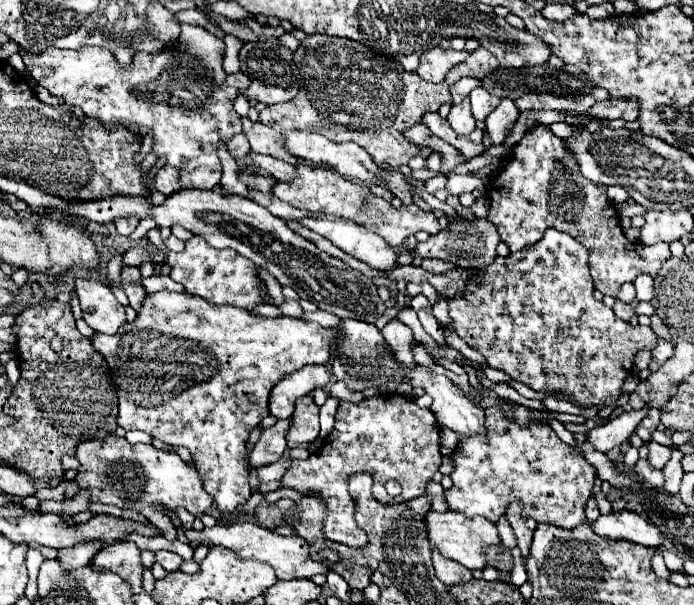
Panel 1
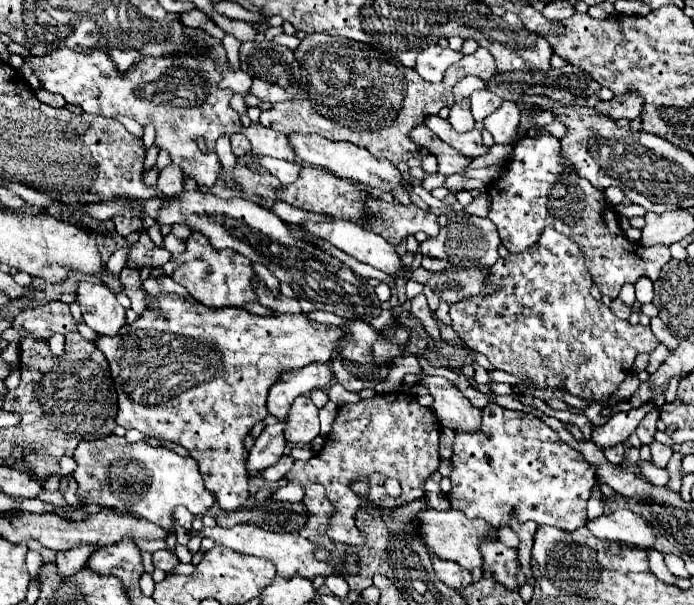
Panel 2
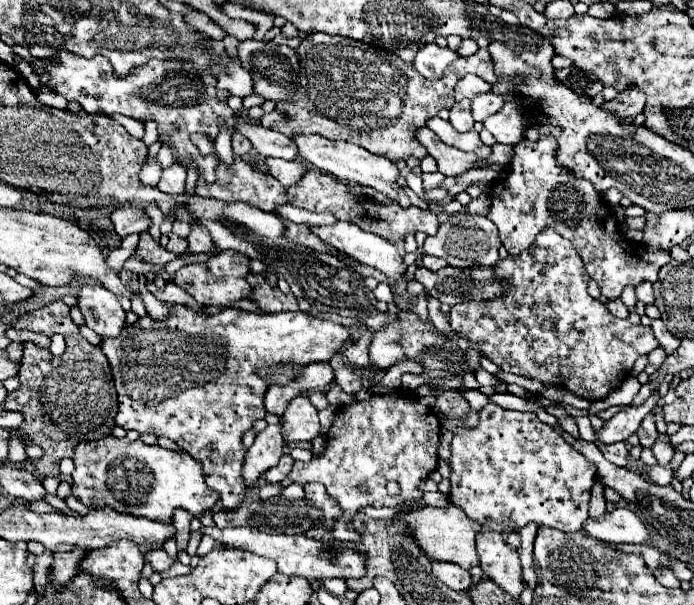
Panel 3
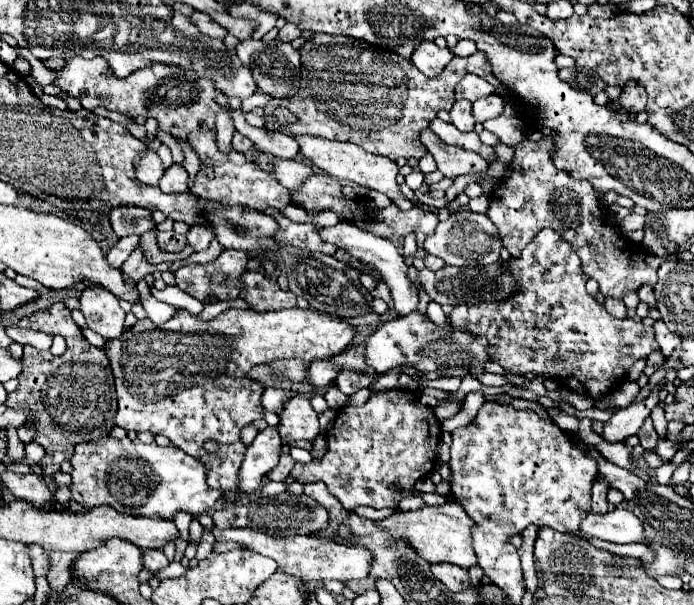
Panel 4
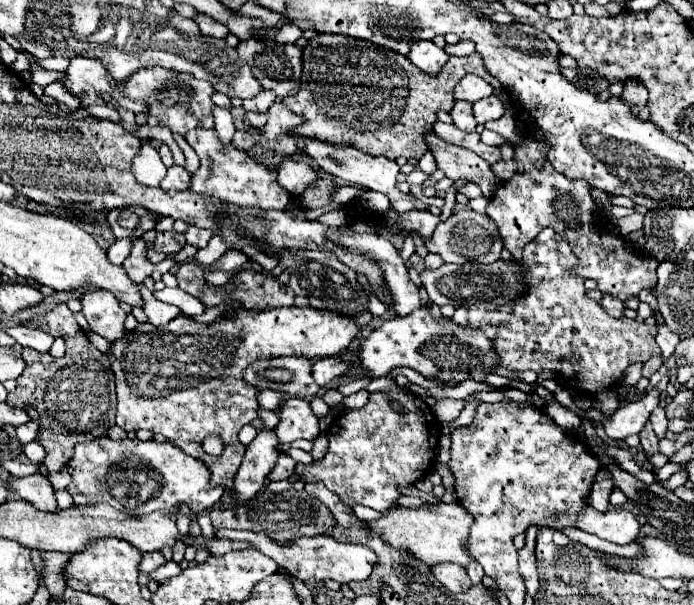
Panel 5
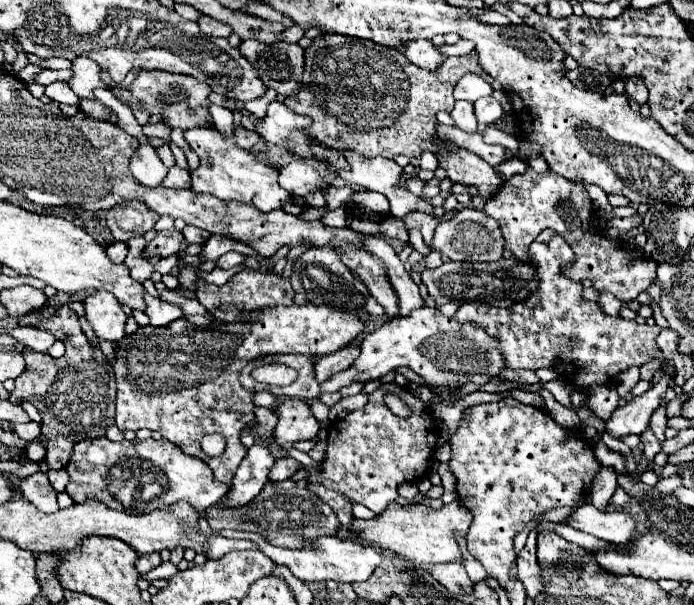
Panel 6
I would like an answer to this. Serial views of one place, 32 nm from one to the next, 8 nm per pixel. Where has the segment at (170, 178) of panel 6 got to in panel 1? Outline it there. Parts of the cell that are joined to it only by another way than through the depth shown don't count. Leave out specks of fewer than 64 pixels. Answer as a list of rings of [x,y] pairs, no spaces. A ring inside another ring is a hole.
[[[160,168],[156,172],[156,178],[154,178],[154,190],[162,192],[164,196],[170,196],[172,192],[178,192],[180,190],[180,184],[176,184],[176,168]]]

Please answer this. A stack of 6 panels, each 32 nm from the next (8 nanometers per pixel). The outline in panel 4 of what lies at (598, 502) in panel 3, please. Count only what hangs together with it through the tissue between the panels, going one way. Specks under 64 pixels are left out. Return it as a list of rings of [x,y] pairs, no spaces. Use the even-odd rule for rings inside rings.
[[[598,480],[594,482],[594,488],[592,488],[592,514],[604,514],[608,510],[608,500],[606,500],[606,490],[608,490],[608,484],[604,484],[604,480]]]

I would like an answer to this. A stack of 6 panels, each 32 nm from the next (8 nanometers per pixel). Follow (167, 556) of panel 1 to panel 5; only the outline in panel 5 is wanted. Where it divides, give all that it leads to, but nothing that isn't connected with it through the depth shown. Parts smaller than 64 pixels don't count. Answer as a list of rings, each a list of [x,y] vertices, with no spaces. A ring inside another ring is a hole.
[[[146,552],[146,554],[142,556],[140,570],[142,570],[142,572],[152,572],[152,570],[164,566],[164,564],[166,564],[166,558],[162,556],[162,552]]]

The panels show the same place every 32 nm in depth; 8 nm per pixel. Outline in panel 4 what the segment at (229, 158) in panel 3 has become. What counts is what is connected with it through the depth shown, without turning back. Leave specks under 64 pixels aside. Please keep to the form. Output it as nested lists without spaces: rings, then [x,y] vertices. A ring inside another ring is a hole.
[[[224,114],[216,116],[216,140],[218,140],[218,150],[226,156],[230,154],[232,146],[230,146],[230,140],[232,140],[232,134],[234,134],[234,126],[232,126],[232,120]]]

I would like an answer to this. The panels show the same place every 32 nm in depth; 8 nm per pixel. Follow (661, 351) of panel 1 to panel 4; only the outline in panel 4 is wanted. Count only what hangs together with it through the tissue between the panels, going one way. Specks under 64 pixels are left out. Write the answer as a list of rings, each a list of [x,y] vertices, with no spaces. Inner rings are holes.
[[[660,350],[652,352],[652,354],[648,356],[648,362],[646,362],[646,368],[644,368],[644,374],[646,374],[646,376],[652,376],[652,374],[654,374],[654,370],[658,370],[662,362],[664,362],[664,354],[662,354]]]

